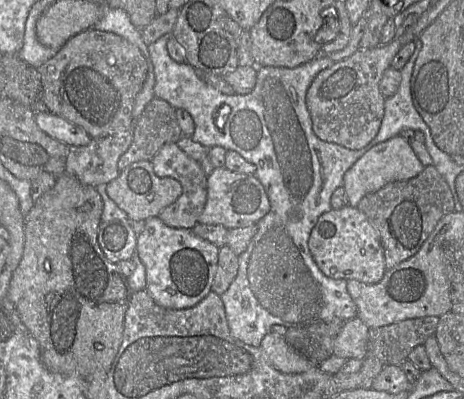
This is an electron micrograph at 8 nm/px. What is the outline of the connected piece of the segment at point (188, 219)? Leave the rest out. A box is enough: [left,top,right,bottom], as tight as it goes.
[151,143,207,229]

